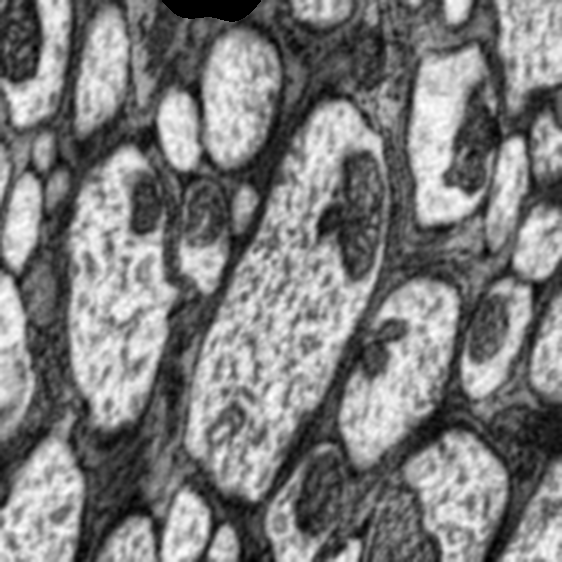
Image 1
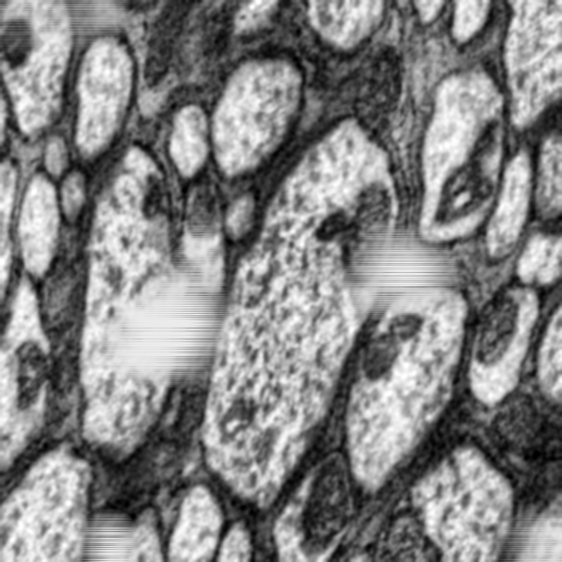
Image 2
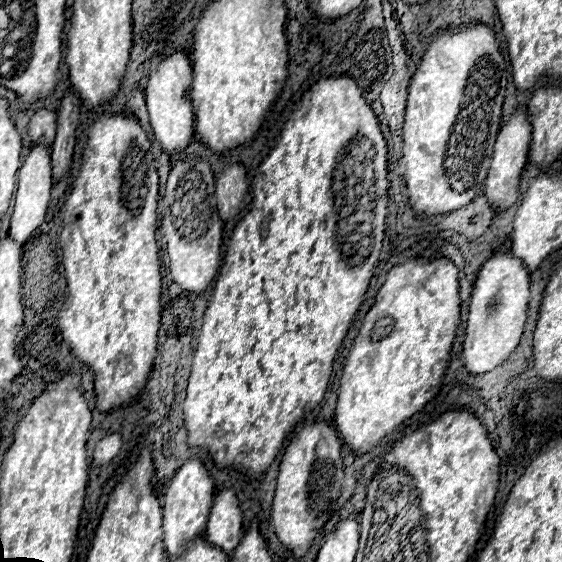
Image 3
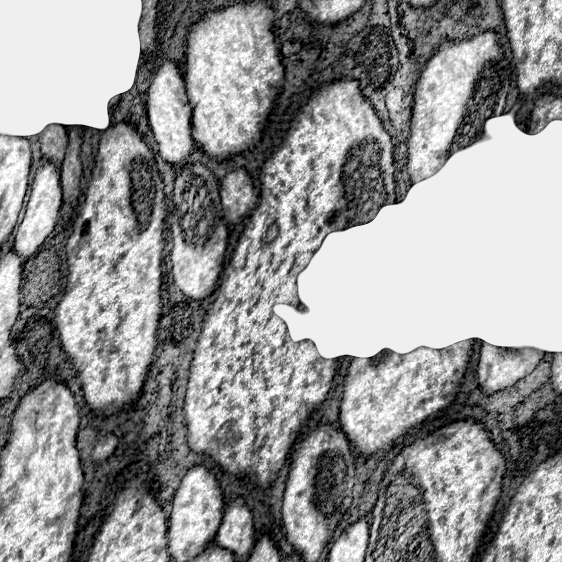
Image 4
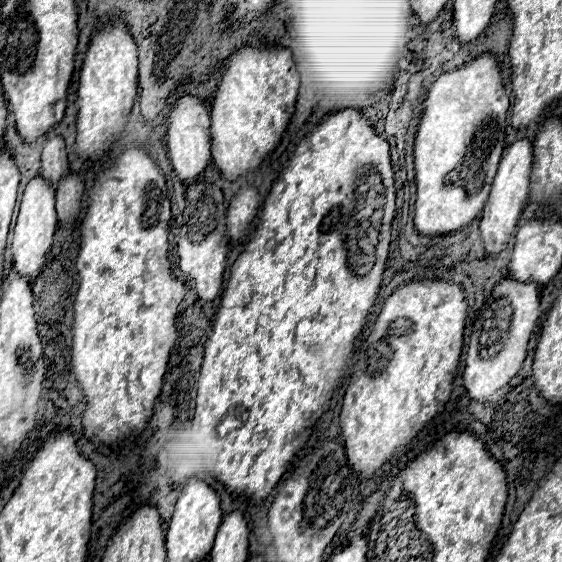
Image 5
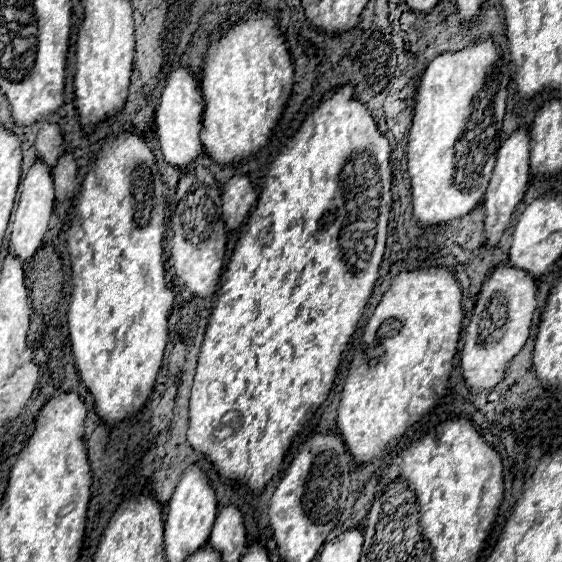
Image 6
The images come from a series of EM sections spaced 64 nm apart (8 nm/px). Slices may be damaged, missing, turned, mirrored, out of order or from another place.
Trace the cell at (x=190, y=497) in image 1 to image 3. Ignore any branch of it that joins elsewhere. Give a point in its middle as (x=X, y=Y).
(x=188, y=502)

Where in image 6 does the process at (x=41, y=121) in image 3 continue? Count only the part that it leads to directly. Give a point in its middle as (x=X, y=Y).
(x=49, y=140)

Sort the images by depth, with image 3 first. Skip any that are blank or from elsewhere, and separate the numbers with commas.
3, 4, 6, 1, 5, 2

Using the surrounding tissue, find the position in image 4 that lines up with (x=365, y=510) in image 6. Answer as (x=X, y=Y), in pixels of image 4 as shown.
(x=373, y=506)

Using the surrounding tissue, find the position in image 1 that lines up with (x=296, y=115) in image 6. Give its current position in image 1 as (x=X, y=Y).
(x=287, y=110)

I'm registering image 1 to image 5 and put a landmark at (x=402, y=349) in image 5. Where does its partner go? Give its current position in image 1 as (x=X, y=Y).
(x=399, y=353)

